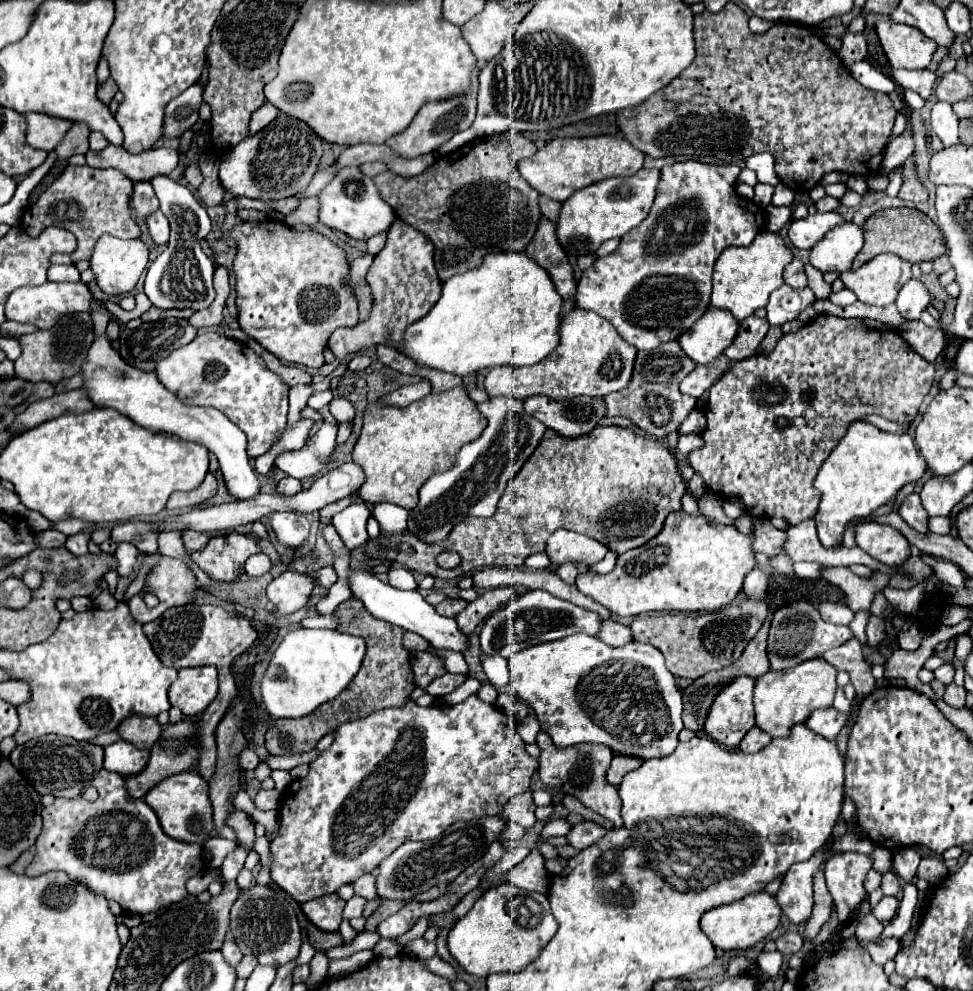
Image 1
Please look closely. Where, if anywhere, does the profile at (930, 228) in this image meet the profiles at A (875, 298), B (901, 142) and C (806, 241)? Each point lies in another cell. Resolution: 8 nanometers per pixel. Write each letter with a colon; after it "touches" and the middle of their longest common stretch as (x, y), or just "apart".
A: touches (882, 253)
B: apart
C: apart

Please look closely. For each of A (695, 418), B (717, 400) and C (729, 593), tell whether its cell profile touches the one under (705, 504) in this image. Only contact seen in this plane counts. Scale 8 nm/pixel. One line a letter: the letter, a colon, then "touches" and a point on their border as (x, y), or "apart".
A: apart
B: touches (715, 492)
C: touches (714, 520)

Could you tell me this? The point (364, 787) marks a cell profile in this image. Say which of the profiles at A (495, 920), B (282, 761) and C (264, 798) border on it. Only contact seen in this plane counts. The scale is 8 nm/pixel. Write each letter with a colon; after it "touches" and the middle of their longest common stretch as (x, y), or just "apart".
A: apart
B: touches (315, 758)
C: touches (280, 801)

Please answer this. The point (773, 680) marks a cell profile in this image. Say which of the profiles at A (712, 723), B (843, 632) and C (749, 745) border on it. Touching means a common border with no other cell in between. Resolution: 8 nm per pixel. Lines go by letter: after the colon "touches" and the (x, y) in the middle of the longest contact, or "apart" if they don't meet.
A: touches (752, 702)
B: touches (795, 665)
C: touches (764, 731)

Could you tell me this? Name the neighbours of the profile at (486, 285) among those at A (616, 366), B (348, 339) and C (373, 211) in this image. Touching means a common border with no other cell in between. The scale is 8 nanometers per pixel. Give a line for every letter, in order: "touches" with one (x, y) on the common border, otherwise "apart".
A: touches (537, 362)
B: touches (421, 318)
C: apart

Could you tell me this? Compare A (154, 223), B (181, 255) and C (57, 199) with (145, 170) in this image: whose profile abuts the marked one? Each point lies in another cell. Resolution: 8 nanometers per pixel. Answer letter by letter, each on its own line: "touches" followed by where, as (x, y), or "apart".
A: apart
B: touches (158, 174)
C: touches (112, 168)

